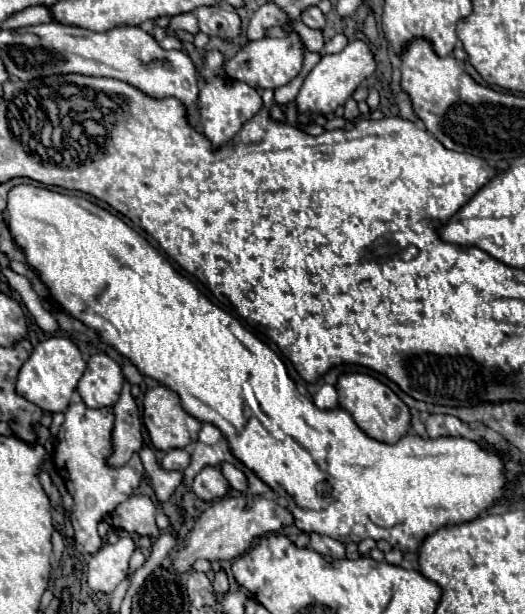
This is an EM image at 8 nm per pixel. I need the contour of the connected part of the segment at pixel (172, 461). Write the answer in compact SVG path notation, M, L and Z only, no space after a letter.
M171 449L165 453L163 457L163 467L165 469L175 469L175 471L183 471L187 465L191 463L191 453L187 449Z

